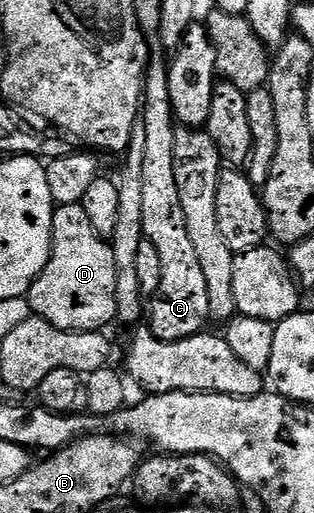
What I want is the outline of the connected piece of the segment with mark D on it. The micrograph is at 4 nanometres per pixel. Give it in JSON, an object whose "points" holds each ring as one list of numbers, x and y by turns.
{"points":[[82,204,58,205,53,214,51,227,51,257,26,294,31,303,31,311,45,322,66,332,103,332,106,324,114,325,117,314,117,270,113,262,113,250,104,237,98,236,89,226,89,214,85,214]]}

